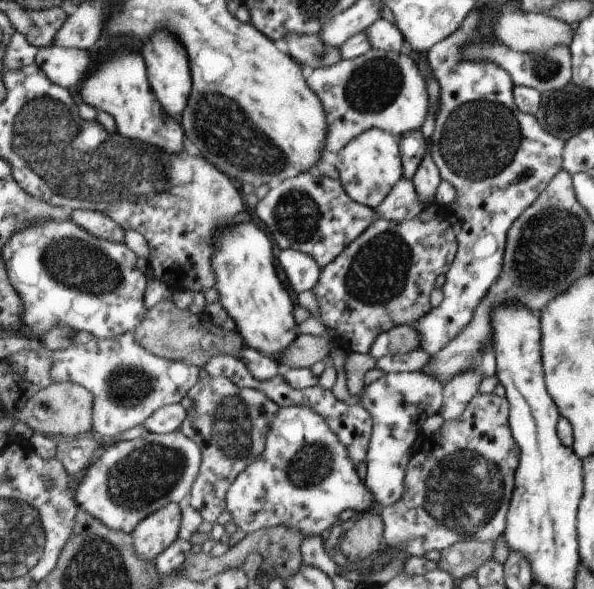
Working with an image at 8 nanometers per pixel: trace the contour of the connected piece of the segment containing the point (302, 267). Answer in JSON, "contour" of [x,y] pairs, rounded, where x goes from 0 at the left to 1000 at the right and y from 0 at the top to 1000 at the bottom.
{"contour":[[[488,421],[473,423],[468,424],[465,440],[495,497],[524,492],[535,480],[535,463],[540,460],[535,460],[532,443],[519,431]]]}

